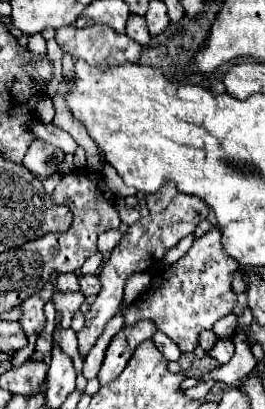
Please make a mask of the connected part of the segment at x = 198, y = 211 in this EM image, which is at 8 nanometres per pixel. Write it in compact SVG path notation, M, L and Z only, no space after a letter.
M164 185L164 189L160 189L158 193L148 195L146 201L148 201L150 213L146 217L142 217L138 221L138 225L130 225L128 227L122 245L118 243L112 249L110 259L104 263L102 271L98 273L98 279L102 283L102 289L96 295L94 303L88 307L86 327L76 333L78 335L78 345L80 345L78 351L80 351L82 357L96 343L96 339L100 337L104 325L118 313L118 307L120 307L120 303L124 299L124 285L126 285L128 277L134 275L134 273L140 273L140 271L150 269L154 261L162 261L162 257L166 255L166 251L170 247L174 247L186 235L192 235L194 229L196 229L196 225L200 221L204 221L208 217L208 211L210 211L208 205L200 197L184 195L184 193L180 193L176 189L176 185Z

